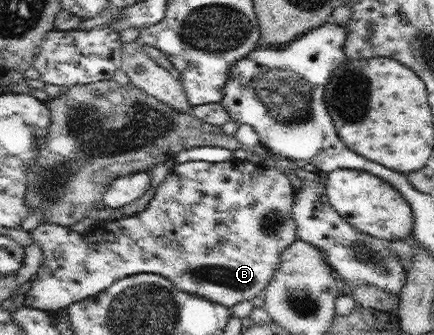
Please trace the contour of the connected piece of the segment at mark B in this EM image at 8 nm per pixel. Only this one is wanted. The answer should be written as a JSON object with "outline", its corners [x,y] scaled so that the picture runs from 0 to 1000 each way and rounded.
{"outline":[[[541,472],[518,484],[435,481],[403,490],[382,522],[380,537],[359,561],[353,591],[329,633],[316,633],[316,639],[295,651],[279,651],[279,657],[226,663],[210,690],[194,699],[175,696],[159,678],[108,663],[97,663],[71,690],[78,722],[94,734],[104,770],[83,818],[71,830],[76,845],[71,863],[55,884],[55,913],[115,931],[154,922],[161,907],[237,872],[274,833],[320,815],[369,818],[387,830],[412,866],[479,890],[491,901],[521,913],[525,922],[548,901],[581,899],[590,884],[613,878],[613,860],[634,824],[634,809],[645,797],[647,755],[687,710],[682,669],[671,651],[680,582],[682,573],[671,552],[671,540],[666,540],[666,528],[652,510],[647,513],[629,499],[590,493],[574,481],[560,484]]]}

